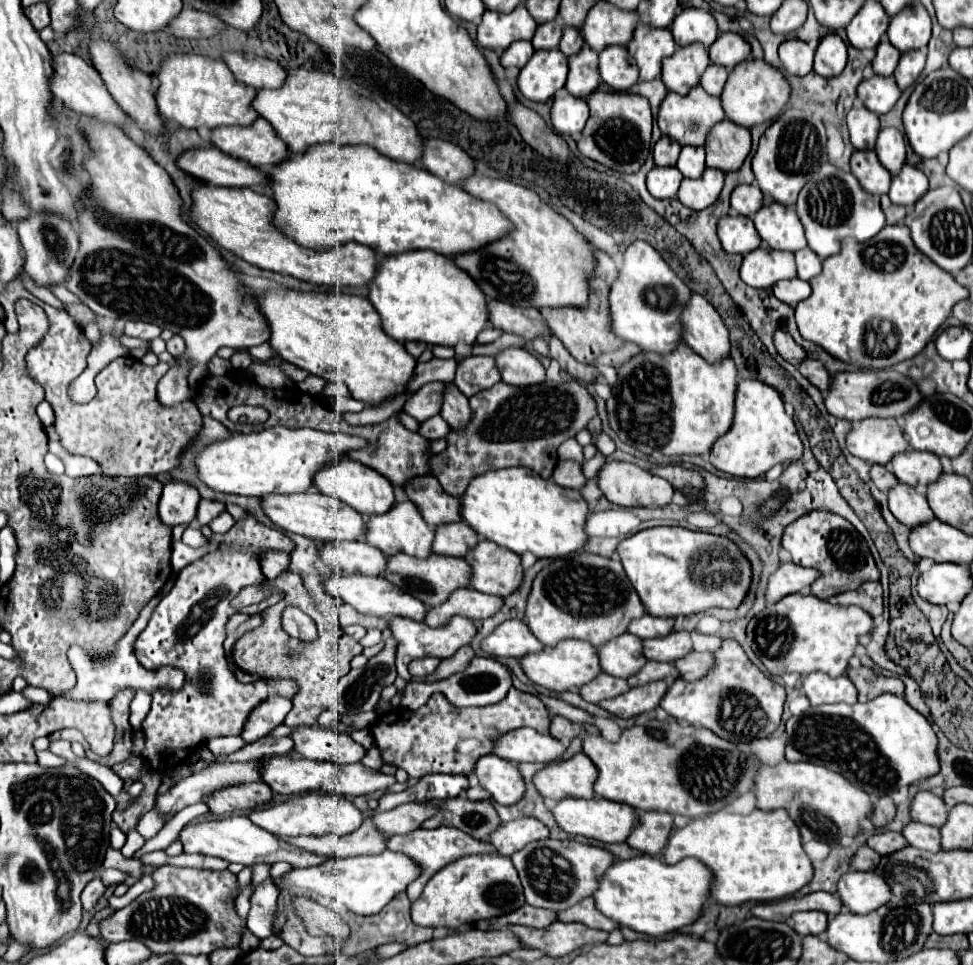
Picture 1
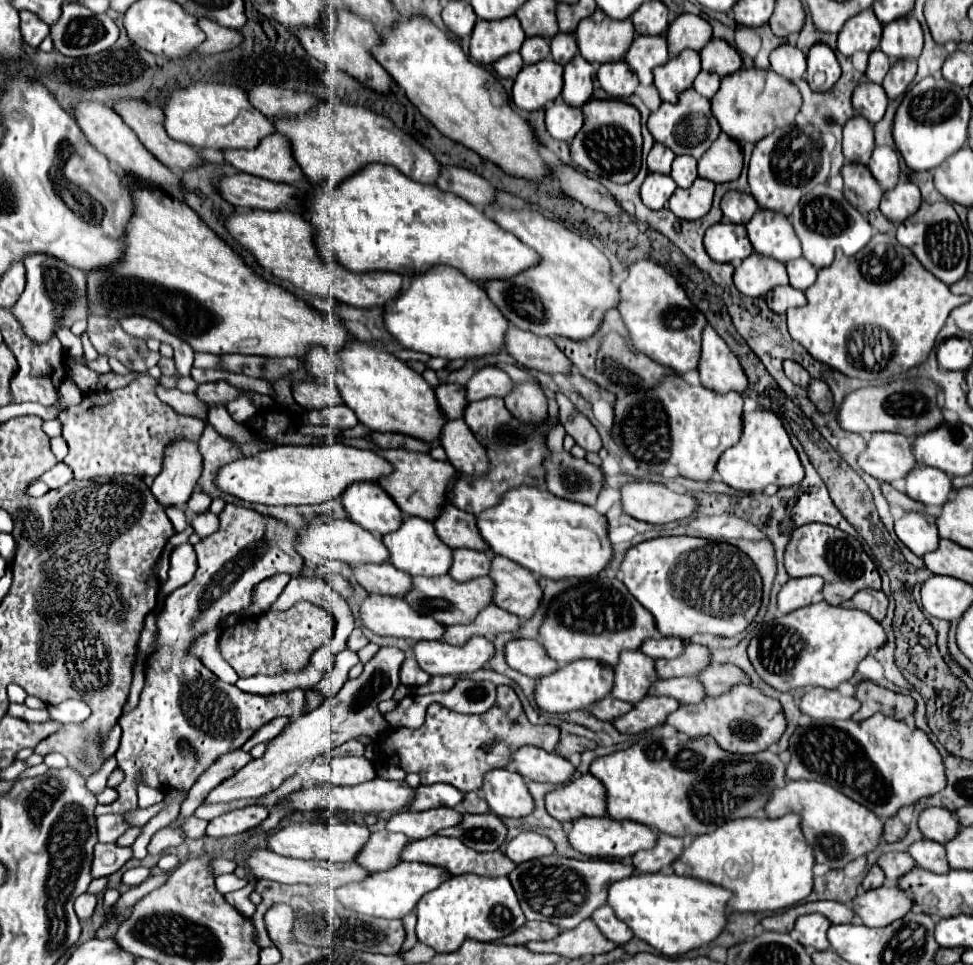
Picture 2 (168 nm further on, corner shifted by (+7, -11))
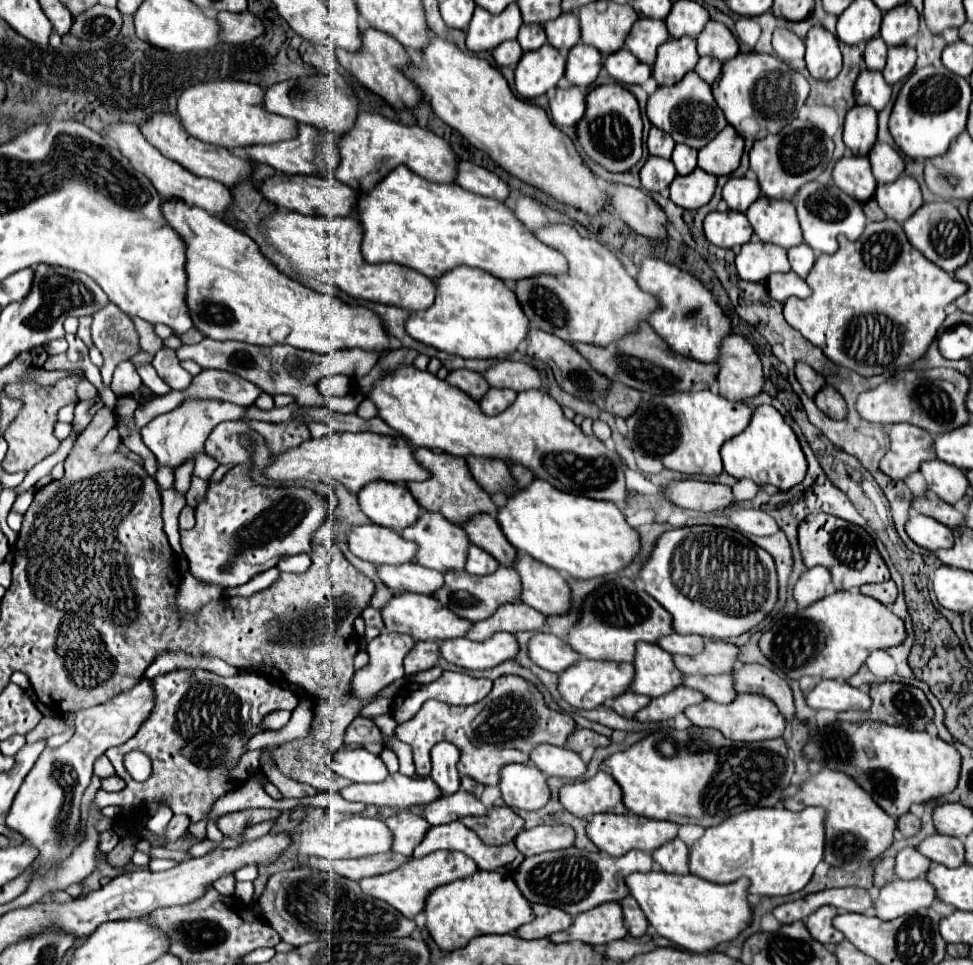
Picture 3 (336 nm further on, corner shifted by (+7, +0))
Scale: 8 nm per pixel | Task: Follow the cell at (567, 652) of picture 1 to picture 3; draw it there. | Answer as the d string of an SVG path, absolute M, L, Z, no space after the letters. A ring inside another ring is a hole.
M581 658L575 664L571 664L565 672L559 674L559 694L563 700L567 700L573 708L585 708L591 710L605 700L611 700L619 696L621 692L629 690L629 680L633 680L633 666L627 662L609 662L609 660L587 660Z

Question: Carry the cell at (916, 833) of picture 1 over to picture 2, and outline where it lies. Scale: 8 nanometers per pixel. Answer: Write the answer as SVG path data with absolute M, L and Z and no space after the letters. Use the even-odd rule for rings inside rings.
M929 839L917 841L909 847L909 855L915 859L917 867L933 871L933 873L945 873L951 869L947 863L945 847L941 843L935 843Z

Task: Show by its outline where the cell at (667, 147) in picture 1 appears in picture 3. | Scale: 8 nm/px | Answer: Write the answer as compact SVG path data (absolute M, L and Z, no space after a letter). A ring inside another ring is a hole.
M651 128L649 130L649 138L647 138L647 150L651 156L659 156L659 158L671 158L671 152L673 152L673 138L659 130L659 128Z

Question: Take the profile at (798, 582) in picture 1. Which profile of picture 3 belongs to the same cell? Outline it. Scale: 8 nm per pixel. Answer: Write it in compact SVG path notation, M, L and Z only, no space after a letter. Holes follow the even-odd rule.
M815 566L815 568L805 570L793 588L793 598L795 598L797 606L805 608L811 602L823 598L829 584L831 584L831 576L829 576L827 568Z

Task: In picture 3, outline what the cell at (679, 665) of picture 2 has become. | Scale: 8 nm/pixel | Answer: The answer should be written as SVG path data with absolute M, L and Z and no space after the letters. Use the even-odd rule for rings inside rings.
M707 640L703 652L695 656L673 656L681 674L723 674L731 672L737 662L737 646L725 640Z

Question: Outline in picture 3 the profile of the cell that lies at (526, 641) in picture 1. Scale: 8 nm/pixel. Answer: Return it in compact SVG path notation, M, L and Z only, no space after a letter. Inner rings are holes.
M545 632L533 634L533 638L527 642L527 654L537 666L557 674L579 658L577 652L573 652L561 638Z

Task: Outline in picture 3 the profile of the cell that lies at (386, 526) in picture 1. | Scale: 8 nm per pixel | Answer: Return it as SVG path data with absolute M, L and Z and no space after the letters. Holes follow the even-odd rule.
M423 512L417 522L409 528L403 528L399 532L405 540L411 540L417 544L417 552L415 552L415 562L425 566L425 568L431 568L431 570L437 570L437 572L449 572L449 570L463 570L465 566L465 552L469 548L469 538L467 534L451 524L449 520L445 520L441 514L437 512Z

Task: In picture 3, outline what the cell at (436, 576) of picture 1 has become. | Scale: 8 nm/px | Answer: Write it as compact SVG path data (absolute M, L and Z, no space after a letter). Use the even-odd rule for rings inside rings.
M499 566L493 574L489 576L473 576L463 572L445 572L445 582L439 590L435 590L431 596L439 600L443 606L453 610L457 616L467 618L471 622L483 620L485 616L491 616L497 606L505 602L517 602L519 600L519 576L513 568Z

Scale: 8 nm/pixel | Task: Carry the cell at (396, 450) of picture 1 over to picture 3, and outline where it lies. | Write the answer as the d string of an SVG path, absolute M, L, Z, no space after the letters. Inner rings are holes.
M415 448L413 450L415 460L419 464L423 464L429 472L431 478L427 478L425 482L407 482L405 486L409 488L409 492L413 494L413 498L425 508L425 510L433 510L443 514L449 522L457 524L457 522L465 522L467 518L471 518L473 514L479 512L497 512L497 506L491 502L491 496L473 480L465 458L461 456L451 456L447 452L435 454L429 448Z

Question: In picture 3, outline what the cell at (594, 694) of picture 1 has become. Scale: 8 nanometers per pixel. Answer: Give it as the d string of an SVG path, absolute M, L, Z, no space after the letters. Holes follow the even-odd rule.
M623 692L621 696L617 696L613 700L613 710L619 714L619 716L625 716L625 718L633 718L635 712L639 708L643 708L645 704L649 704L649 696L641 696L641 694L635 694L635 692Z

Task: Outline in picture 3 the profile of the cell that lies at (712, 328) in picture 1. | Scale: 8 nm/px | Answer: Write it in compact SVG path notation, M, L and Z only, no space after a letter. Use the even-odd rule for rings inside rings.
M729 334L721 340L717 358L717 384L719 394L727 400L747 400L757 396L763 388L761 360L755 348L737 334Z

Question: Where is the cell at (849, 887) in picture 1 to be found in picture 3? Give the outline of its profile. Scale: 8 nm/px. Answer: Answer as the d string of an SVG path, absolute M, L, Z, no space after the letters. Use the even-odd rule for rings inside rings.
M925 878L915 880L891 880L879 890L879 896L873 900L875 916L881 920L893 920L917 908L931 906L935 900L933 886Z

